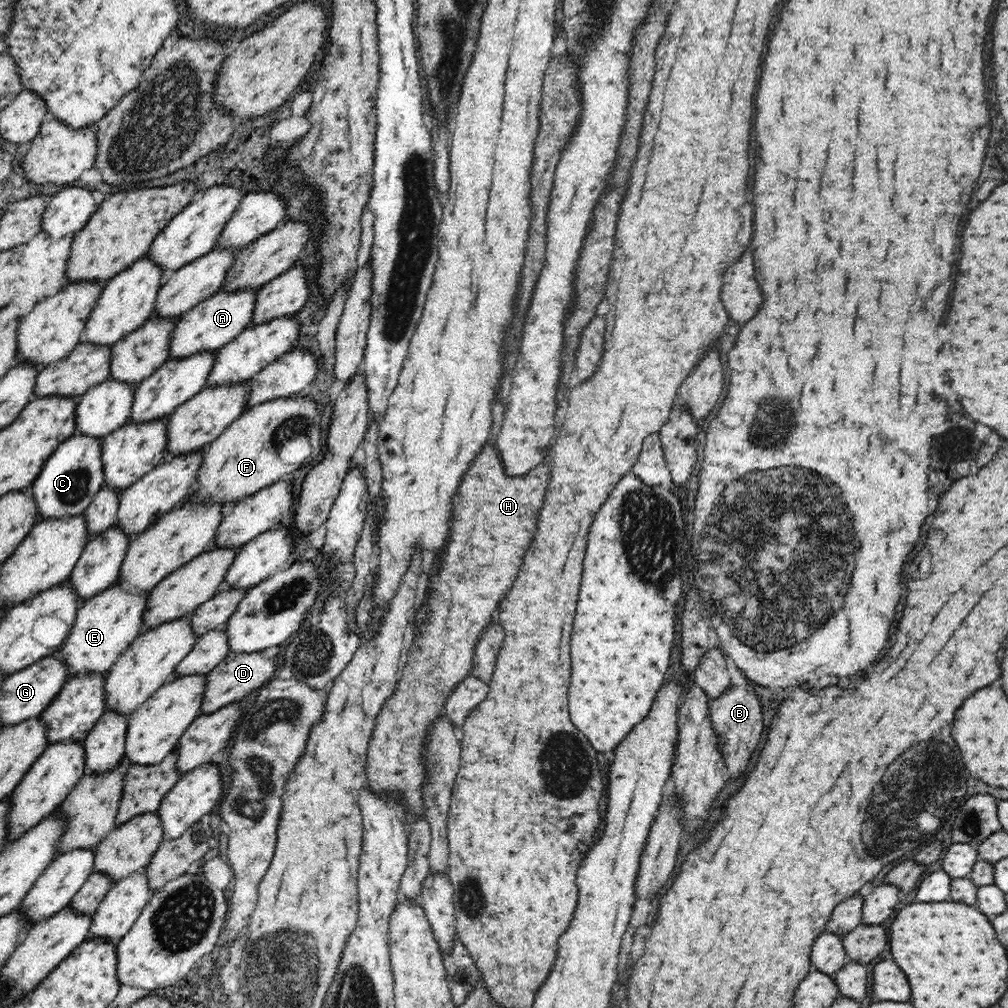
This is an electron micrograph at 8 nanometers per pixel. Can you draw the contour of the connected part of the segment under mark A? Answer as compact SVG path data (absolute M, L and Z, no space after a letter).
M246 287L231 291L220 290L195 304L179 318L176 324L176 330L172 334L170 360L174 360L174 357L185 357L200 351L220 350L224 345L234 340L252 323L259 289L260 287Z

